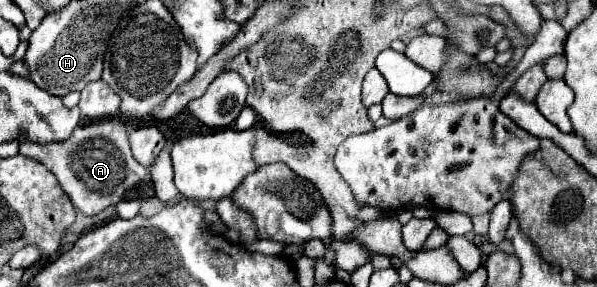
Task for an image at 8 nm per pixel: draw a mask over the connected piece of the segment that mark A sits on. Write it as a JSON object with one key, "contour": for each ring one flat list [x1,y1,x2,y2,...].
{"contour":[[107,119,107,121,97,121,97,123,89,123,83,127,77,127,69,139,65,141,49,141,49,145,41,145,37,141,29,141,25,137,25,133,19,133,19,149,25,157,37,159,41,161,47,169,53,171,53,175,57,177,57,181,61,183,61,187,65,189,65,193,71,197,73,205,83,211,85,215,97,215,101,213,105,207,115,205,117,201,123,199,123,193,137,185,139,181,143,181,147,177,147,169,143,165,139,165,133,155,131,155,131,147,129,147,129,139,127,139,127,127,123,121,119,119]]}

